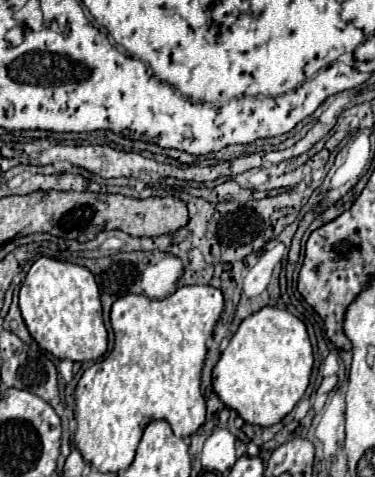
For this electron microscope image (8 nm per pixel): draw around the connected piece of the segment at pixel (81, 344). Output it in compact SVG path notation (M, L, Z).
M54 258L36 260L20 288L20 310L34 342L60 360L98 360L108 348L100 292L92 272L84 266Z

